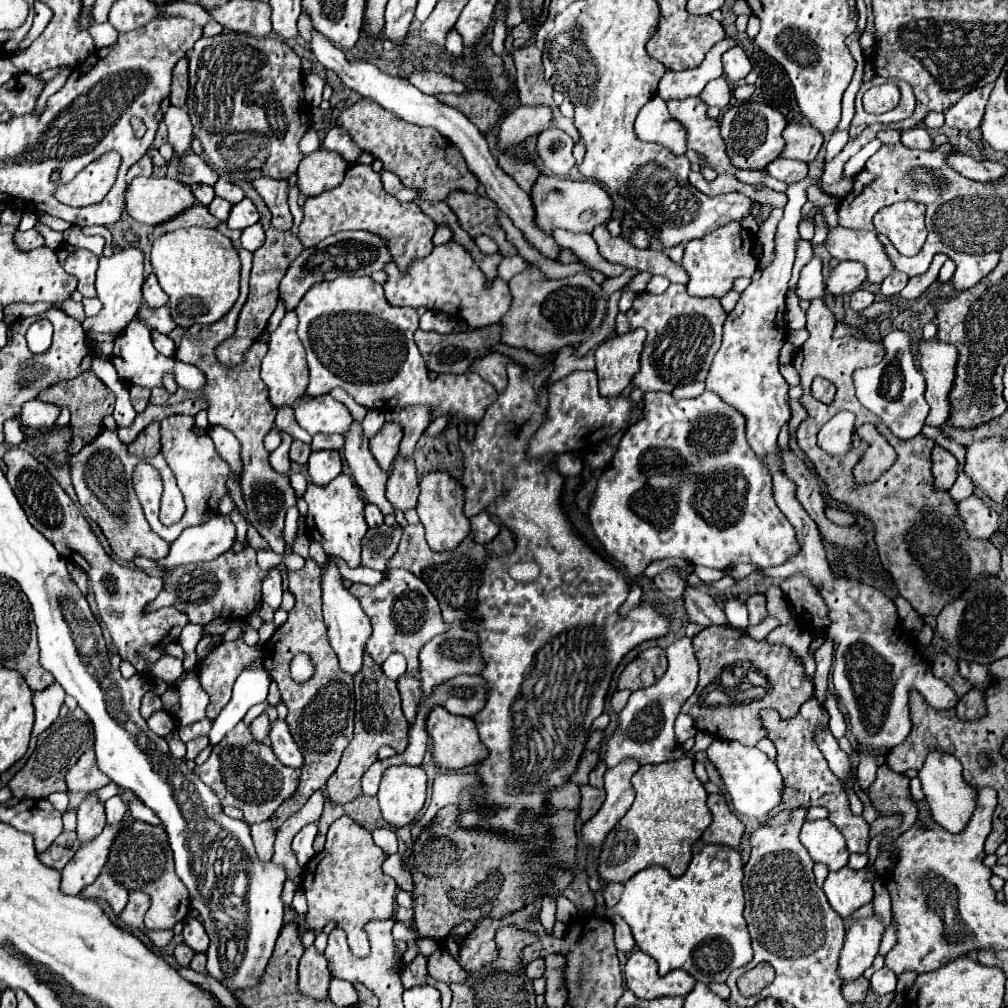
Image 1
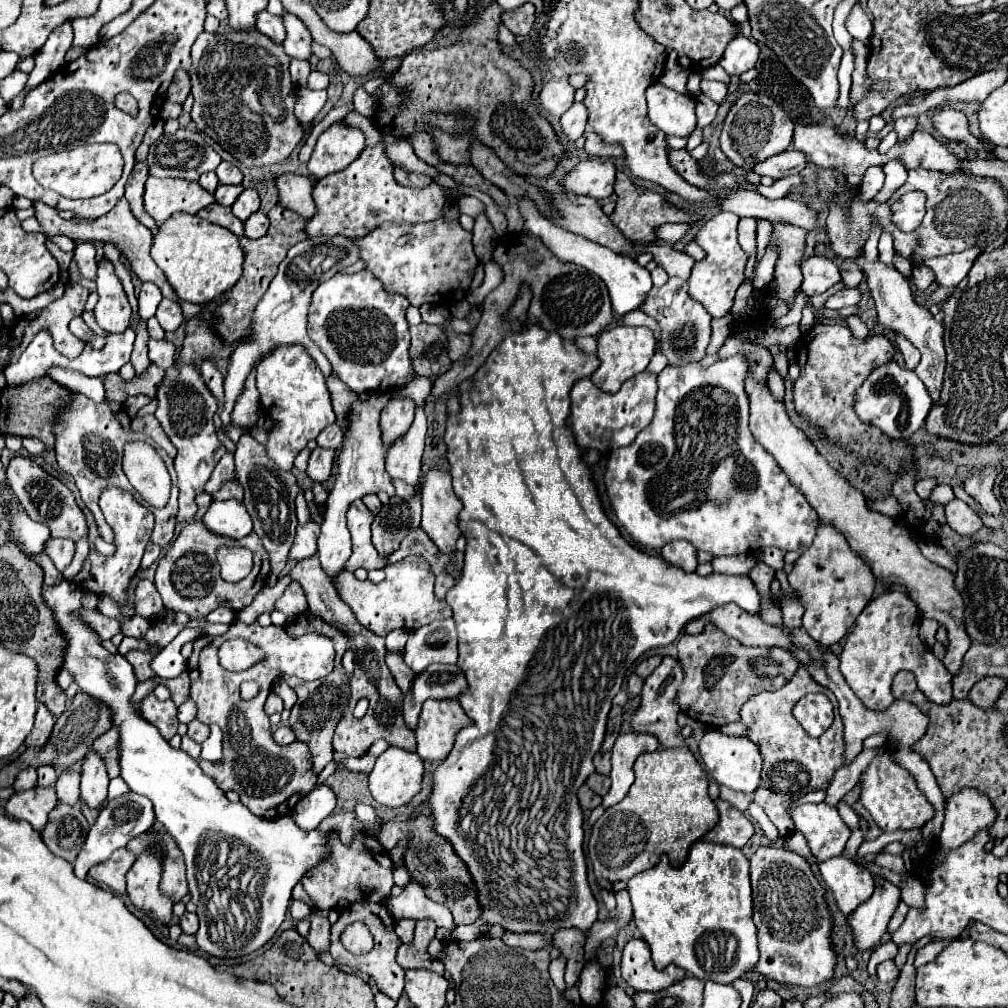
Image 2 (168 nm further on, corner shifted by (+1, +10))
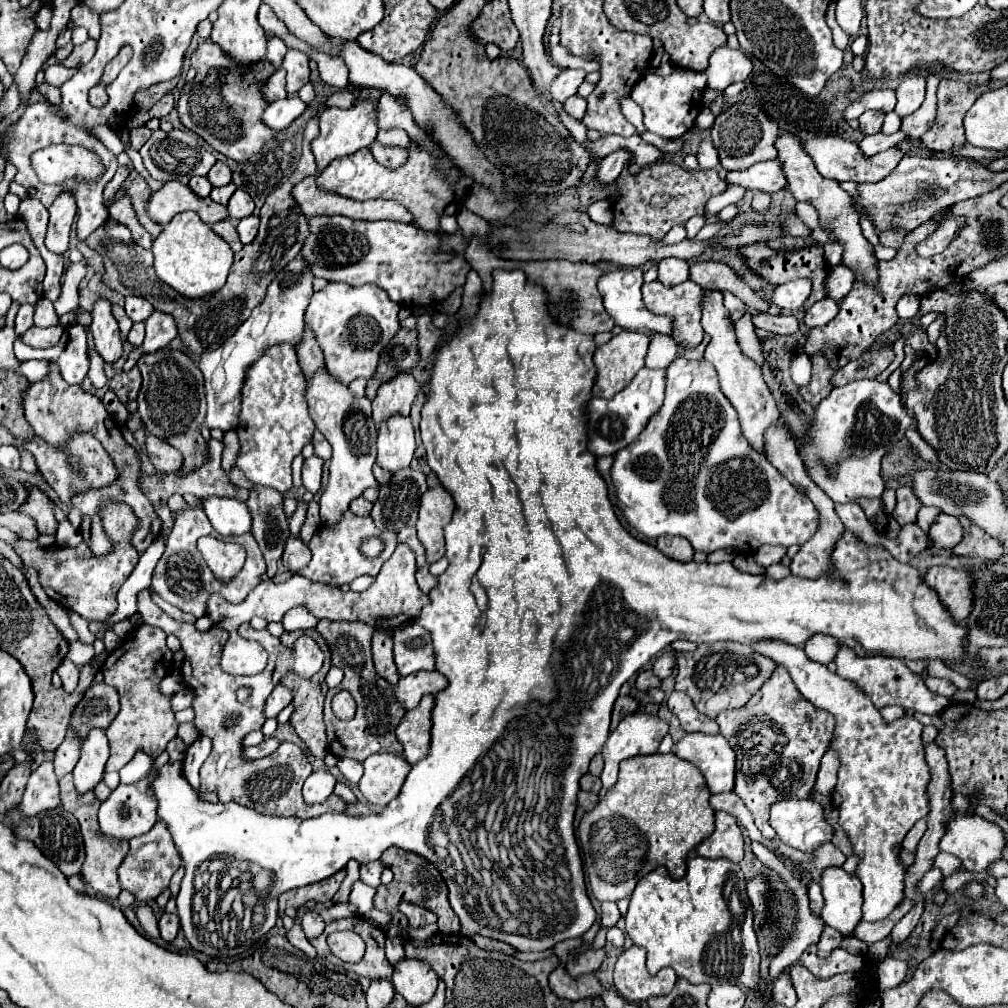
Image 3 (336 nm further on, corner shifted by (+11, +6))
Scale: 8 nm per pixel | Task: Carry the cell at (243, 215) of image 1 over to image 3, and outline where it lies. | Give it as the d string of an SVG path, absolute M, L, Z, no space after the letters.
M235 190L235 194L229 198L229 204L227 204L227 210L229 210L229 216L235 218L235 220L241 220L245 216L251 216L253 214L253 198L245 192L245 190Z

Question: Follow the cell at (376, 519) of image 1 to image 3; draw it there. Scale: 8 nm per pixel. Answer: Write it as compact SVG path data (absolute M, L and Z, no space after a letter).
M361 496L361 498L355 498L355 500L351 502L349 510L351 510L353 514L357 514L357 516L369 516L369 510L371 510L371 506L373 506L373 504Z

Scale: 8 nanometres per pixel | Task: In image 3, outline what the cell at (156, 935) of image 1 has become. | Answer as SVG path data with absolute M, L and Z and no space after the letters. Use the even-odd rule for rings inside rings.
M159 820L147 834L131 838L129 846L131 846L129 854L125 856L125 860L121 862L121 866L117 870L119 872L121 888L129 890L135 896L137 902L155 900L169 886L171 876L183 864L181 858L179 858L179 854L177 854L177 848L173 846L173 838L171 838L165 822ZM143 866L149 866L149 868L143 868Z

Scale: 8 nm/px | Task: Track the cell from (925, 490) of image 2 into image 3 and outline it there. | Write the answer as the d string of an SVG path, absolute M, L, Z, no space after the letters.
M899 486L897 488L897 506L891 514L899 522L899 526L915 522L919 508L921 508L921 502L913 494L913 490L909 486Z

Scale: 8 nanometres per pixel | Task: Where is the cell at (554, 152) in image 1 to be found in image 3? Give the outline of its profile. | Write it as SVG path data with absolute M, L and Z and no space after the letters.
M571 96L565 100L565 110L573 116L573 118L583 118L585 116L585 108L587 108L587 100L581 96Z

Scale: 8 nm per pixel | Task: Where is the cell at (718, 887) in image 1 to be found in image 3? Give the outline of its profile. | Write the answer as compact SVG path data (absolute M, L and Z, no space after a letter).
M689 856L689 872L681 880L673 880L665 866L659 866L637 882L631 894L629 912L625 916L629 938L647 950L647 970L657 974L661 968L673 968L679 978L691 984L739 984L757 988L759 982L759 944L753 930L753 908L747 896L747 882L739 868L729 860L707 860Z

